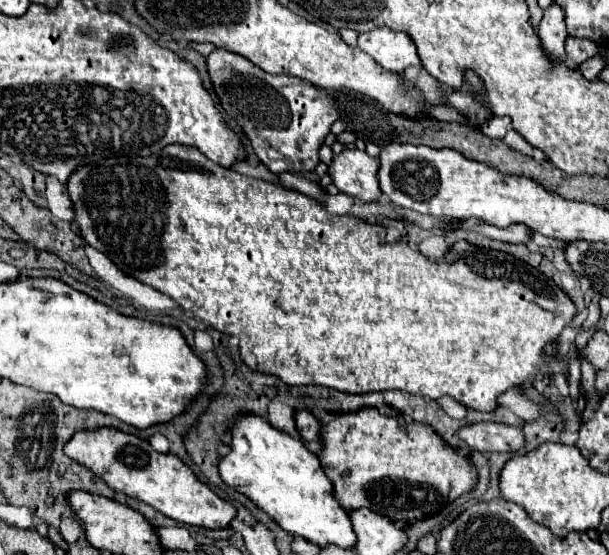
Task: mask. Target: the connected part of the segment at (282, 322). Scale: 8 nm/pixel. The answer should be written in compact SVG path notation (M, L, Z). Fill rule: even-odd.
M180 143L166 145L162 151L150 157L106 159L100 165L80 167L68 181L68 193L74 203L76 223L88 245L110 257L126 275L166 293L184 311L192 311L216 331L236 335L240 339L240 355L250 369L276 375L288 385L326 385L354 395L390 389L400 389L430 399L440 399L448 395L464 407L476 411L494 411L498 407L498 395L506 393L512 387L524 387L528 379L536 377L536 373L548 377L554 377L556 373L568 375L568 367L566 363L562 363L560 353L556 353L554 357L546 357L544 347L548 343L556 343L560 331L572 325L576 305L552 279L548 279L544 273L530 267L522 259L516 259L514 255L508 255L504 251L476 247L468 241L456 241L446 251L446 255L436 261L422 255L420 251L414 251L404 239L398 239L396 243L386 243L386 229L382 225L368 223L354 215L332 215L312 197L306 197L294 189L284 189L276 183L240 175L210 161L196 147Z

